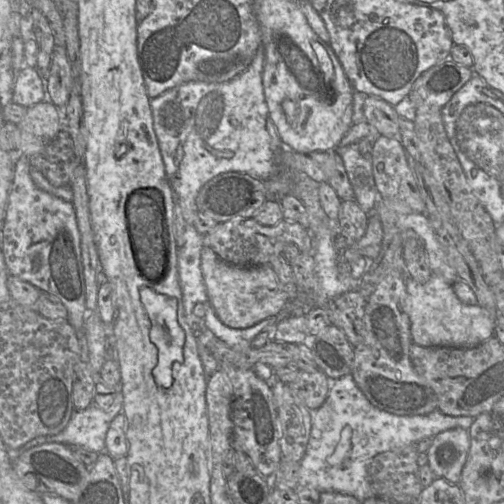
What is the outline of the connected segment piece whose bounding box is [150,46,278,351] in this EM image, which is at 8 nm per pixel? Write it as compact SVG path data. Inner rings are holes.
M260 46L248 68L230 81L190 81L150 99L153 128L165 172L175 195L175 203L179 203L186 224L183 245L177 250L178 276L185 316L193 314L197 303L203 303L205 327L236 351L254 348L251 347L253 338L271 324L272 317L243 329L228 327L219 320L209 302L201 271L203 235L195 229L193 222L199 212L196 205L197 195L203 185L212 178L226 172L240 172L266 181L277 171L276 153L271 147L271 139L266 130L269 113L262 82L264 62L265 51L264 47Z

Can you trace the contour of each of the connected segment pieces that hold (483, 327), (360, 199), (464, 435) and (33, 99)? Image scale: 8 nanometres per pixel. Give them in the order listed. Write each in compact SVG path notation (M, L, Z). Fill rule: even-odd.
M433 274L424 284L405 278L407 297L405 312L410 319L412 342L423 347L472 348L494 336L495 319L476 305L462 303L453 290L453 284Z
M357 143L343 147L336 147L334 151L336 151L336 153L341 157L343 161L349 182L354 191L355 201L365 213L373 213L379 199L372 173L371 158L365 158L360 154Z
M454 428L437 434L427 451L428 465L436 478L459 484L470 446L469 433Z
M27 66L21 69L16 74L13 86L12 102L27 108L46 99L46 92L43 88L43 80L46 80L48 83L48 78L42 77L37 68Z

